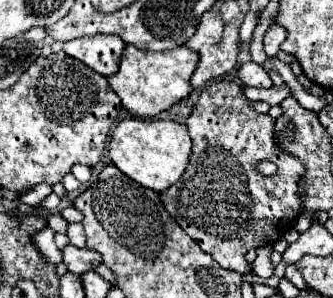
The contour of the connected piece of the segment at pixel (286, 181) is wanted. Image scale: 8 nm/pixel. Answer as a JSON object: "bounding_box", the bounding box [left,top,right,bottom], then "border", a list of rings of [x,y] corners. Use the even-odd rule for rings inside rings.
{"bounding_box":[160,81,306,275],"border":[[[234,81],[210,83],[186,121],[188,133],[192,137],[192,157],[190,165],[178,183],[160,193],[166,211],[176,219],[176,223],[200,245],[202,251],[212,255],[212,259],[230,271],[242,275],[252,273],[252,265],[246,261],[246,253],[254,247],[272,245],[286,231],[294,227],[298,219],[298,177],[306,173],[306,167],[296,157],[286,157],[274,145],[274,119],[270,115],[256,113],[252,103],[242,95],[242,87]],[[258,161],[274,161],[278,173],[272,177],[262,177],[254,171]]]}

